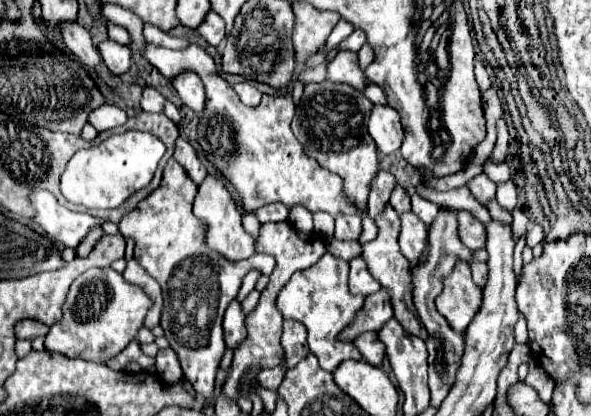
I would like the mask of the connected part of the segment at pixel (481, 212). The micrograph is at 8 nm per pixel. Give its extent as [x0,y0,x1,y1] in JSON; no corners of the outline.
[416,184,490,225]

